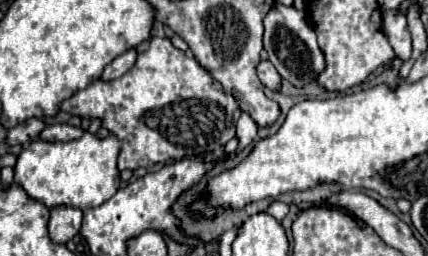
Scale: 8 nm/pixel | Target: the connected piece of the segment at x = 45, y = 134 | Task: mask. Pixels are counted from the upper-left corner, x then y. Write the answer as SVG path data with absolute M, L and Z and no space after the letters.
M51 124L51 126L45 126L45 130L41 132L41 140L45 140L45 142L55 142L55 140L69 142L69 140L75 140L81 136L83 136L83 130L69 126L69 124Z

